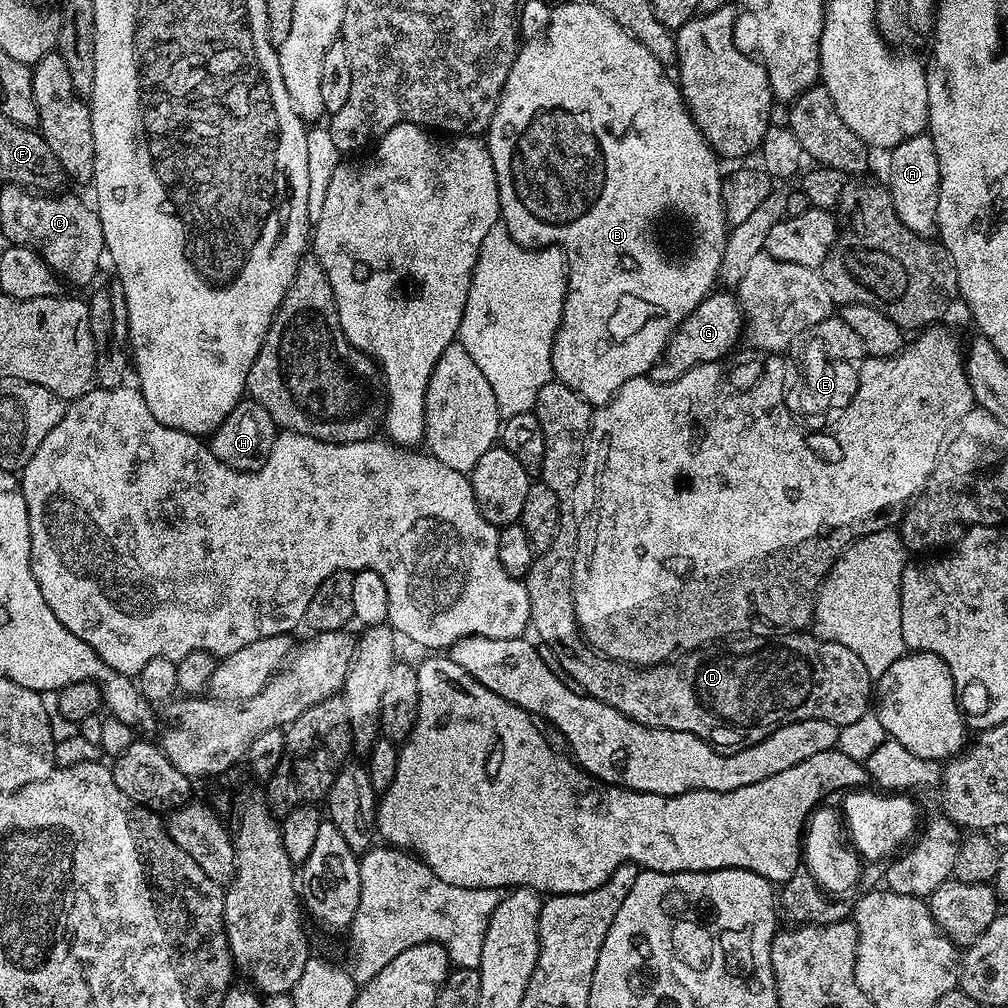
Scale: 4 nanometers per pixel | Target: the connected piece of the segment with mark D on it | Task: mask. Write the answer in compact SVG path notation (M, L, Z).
M553 378L547 380L538 390L534 411L538 426L542 426L542 438L546 438L546 458L542 458L539 479L546 486L550 486L550 490L554 490L554 498L558 498L560 525L558 534L554 534L554 542L550 542L548 549L533 559L530 570L522 579L526 594L530 594L530 628L533 633L536 631L535 639L543 645L546 652L548 647L547 655L554 664L556 659L555 667L579 691L586 696L593 696L598 702L606 702L606 706L614 706L614 710L626 714L626 718L638 722L643 728L694 734L717 750L754 746L762 742L762 738L774 734L774 730L794 722L825 720L843 726L858 722L869 715L874 704L874 678L868 673L866 666L862 666L862 658L858 658L854 650L846 650L846 646L838 642L822 640L804 630L780 630L775 633L777 636L741 635L739 638L706 644L693 652L677 655L663 664L647 666L624 664L620 660L610 659L603 652L597 652L585 640L576 620L572 585L580 533L578 489L580 477L584 475L588 431L592 428L594 408L586 402L586 398L582 398L582 394L570 390L570 386Z

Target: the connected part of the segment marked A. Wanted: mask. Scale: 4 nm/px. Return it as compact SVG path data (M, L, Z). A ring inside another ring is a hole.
M921 134L914 138L906 138L896 148L891 149L888 160L888 180L886 187L890 198L894 202L894 210L898 210L898 216L902 226L906 230L914 230L914 234L929 238L937 235L936 219L938 218L938 190L940 189L940 171L938 170L938 154L934 154L934 142L931 136Z

